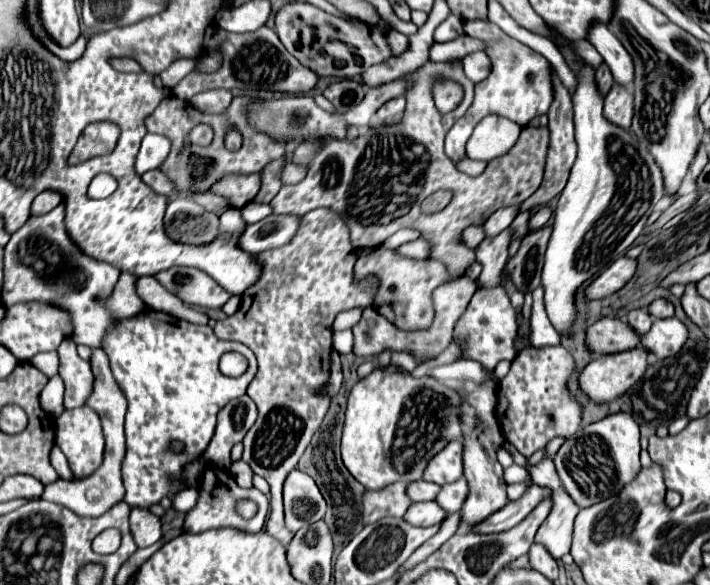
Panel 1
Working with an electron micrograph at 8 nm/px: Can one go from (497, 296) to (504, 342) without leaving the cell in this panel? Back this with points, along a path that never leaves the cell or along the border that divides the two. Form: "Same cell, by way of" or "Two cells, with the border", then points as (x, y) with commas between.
Same cell, by way of (506, 342)

